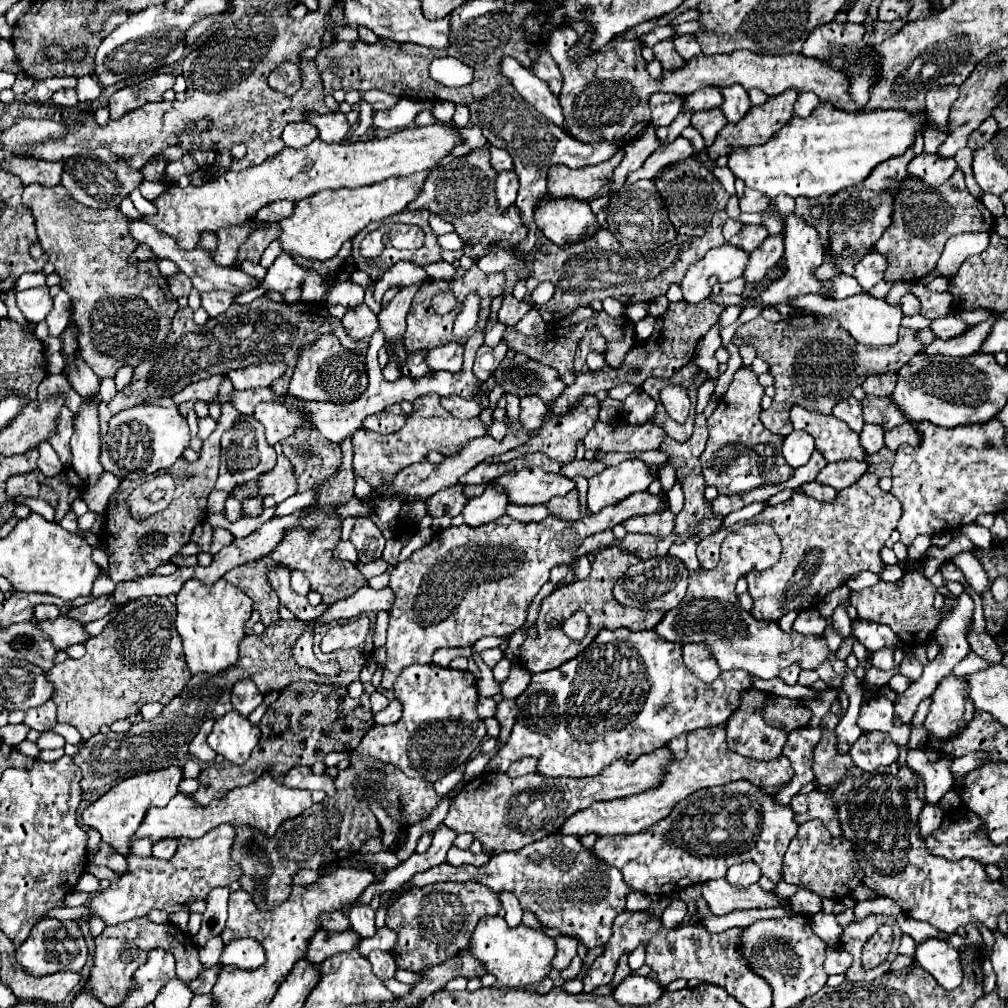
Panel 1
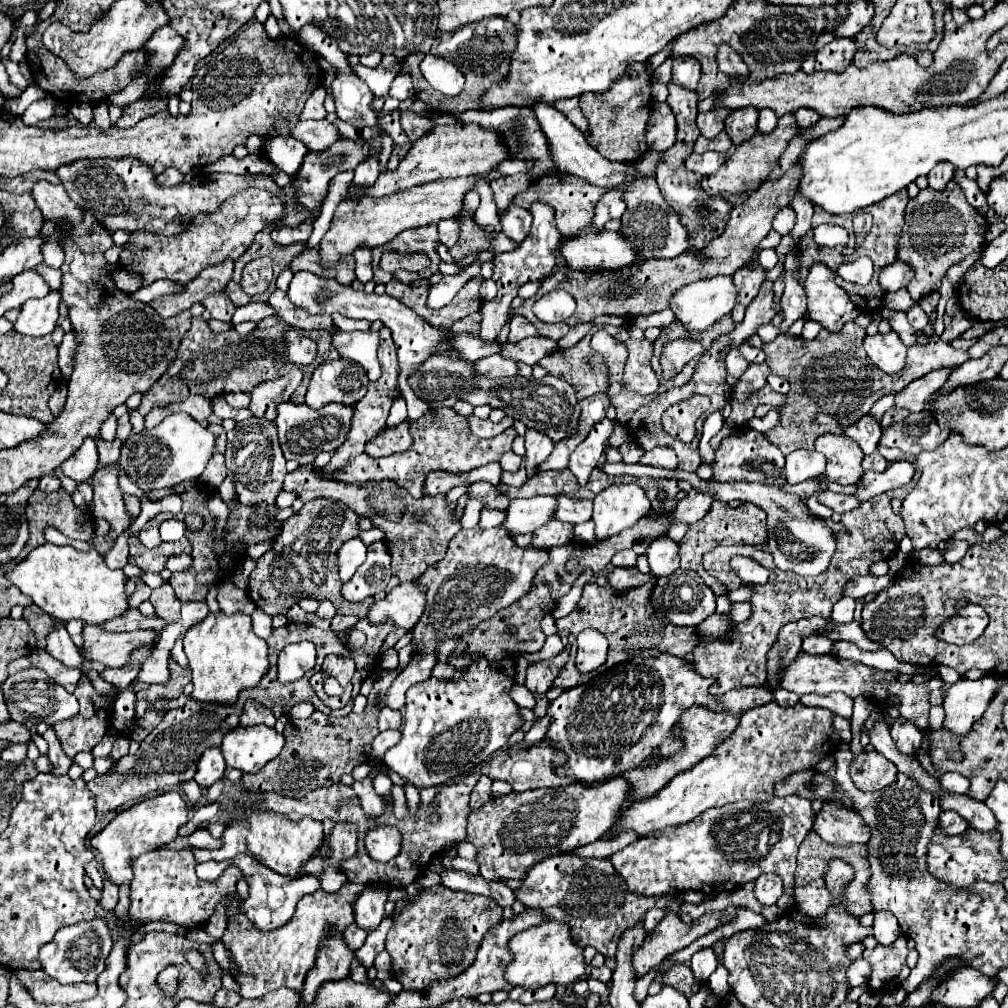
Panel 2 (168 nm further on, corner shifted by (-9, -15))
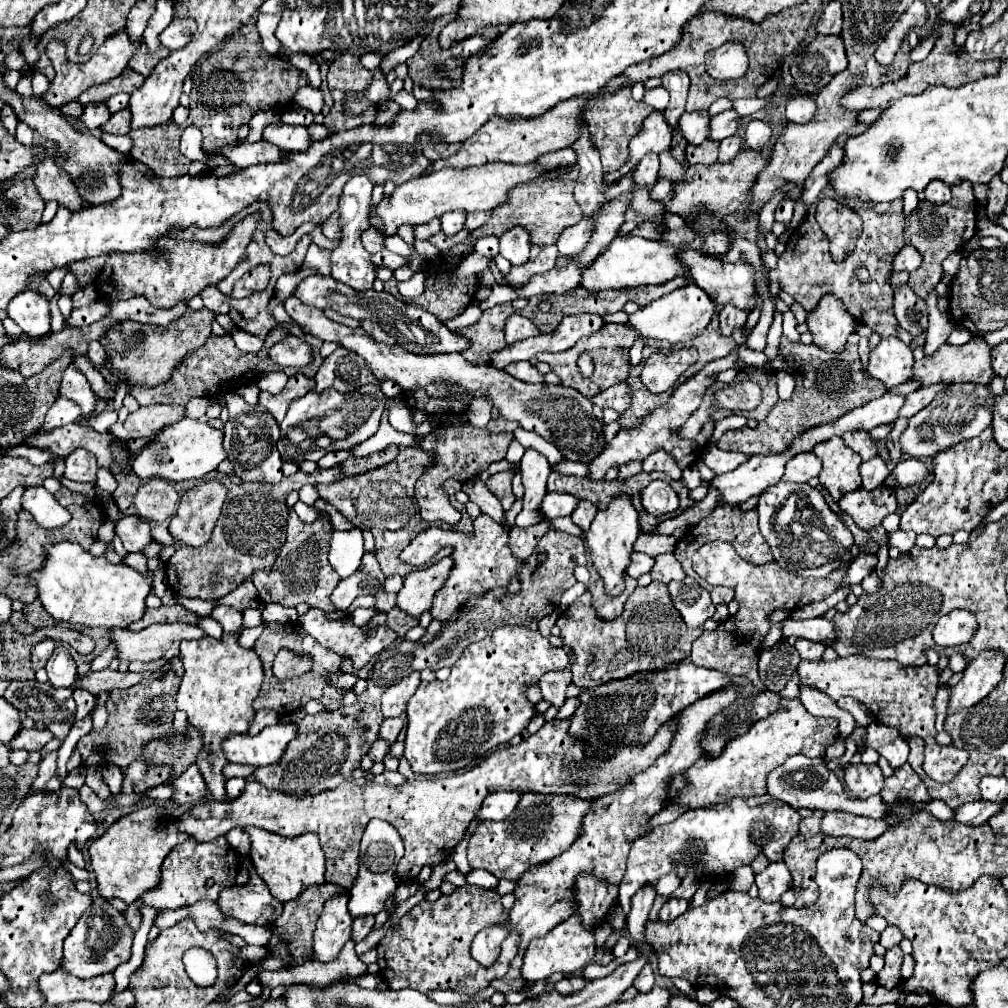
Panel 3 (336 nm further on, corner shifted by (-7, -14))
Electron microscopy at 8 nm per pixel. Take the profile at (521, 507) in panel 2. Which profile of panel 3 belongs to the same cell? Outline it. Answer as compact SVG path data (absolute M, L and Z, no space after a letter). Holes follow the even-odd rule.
M550 492L544 500L542 500L542 512L548 520L554 520L558 516L570 516L576 506L578 506L580 498L572 496L572 494L556 494Z

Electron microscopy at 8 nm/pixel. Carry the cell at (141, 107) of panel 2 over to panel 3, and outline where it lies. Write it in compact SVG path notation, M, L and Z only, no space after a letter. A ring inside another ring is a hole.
M120 110L116 114L112 114L112 118L100 128L102 132L108 132L108 134L128 134L128 122L130 122L130 110Z

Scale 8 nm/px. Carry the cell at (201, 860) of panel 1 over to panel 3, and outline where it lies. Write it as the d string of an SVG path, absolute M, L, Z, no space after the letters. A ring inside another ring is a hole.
M188 838L186 842L172 848L168 858L162 864L162 882L156 886L156 890L150 890L142 896L144 904L150 904L158 910L176 910L186 904L194 904L198 900L216 900L218 892L226 886L234 884L234 848L226 844L226 840L218 838L214 844L214 850L210 852L210 842L198 844ZM206 852L206 854L204 854ZM208 880L214 880L212 886L206 886Z

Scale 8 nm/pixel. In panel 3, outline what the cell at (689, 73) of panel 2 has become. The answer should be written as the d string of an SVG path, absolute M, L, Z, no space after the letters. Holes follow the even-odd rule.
M672 70L662 76L662 86L670 92L670 104L664 110L664 118L668 126L674 130L678 126L680 116L684 114L686 106L686 94L688 94L688 74L680 70Z

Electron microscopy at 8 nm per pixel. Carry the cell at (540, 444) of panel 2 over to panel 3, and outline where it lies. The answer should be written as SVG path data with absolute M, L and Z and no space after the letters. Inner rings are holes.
M530 448L522 456L520 474L522 474L525 496L522 498L522 511L516 516L515 525L526 528L536 522L544 522L546 518L540 512L540 504L542 498L548 494L546 482L550 476L550 464L540 452Z

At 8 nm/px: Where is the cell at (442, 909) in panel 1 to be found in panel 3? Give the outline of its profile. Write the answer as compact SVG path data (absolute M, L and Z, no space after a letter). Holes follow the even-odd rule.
M462 886L450 896L440 896L436 902L424 900L404 914L392 926L390 934L384 934L376 946L380 974L392 990L412 988L422 994L430 990L456 990L460 994L474 996L476 992L488 988L492 980L506 974L510 962L517 955L520 936L517 932L510 933L509 939L501 945L499 958L487 968L472 960L470 944L482 928L504 924L506 920L508 910L502 908L496 890Z

